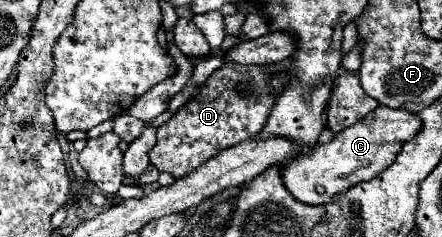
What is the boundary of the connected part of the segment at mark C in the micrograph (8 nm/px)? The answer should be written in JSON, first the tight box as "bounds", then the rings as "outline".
{"bounds":[282,106,422,204],"outline":[[[378,106],[366,118],[348,126],[328,144],[318,144],[312,152],[290,160],[282,168],[282,180],[288,192],[304,204],[328,204],[336,194],[350,190],[358,182],[372,180],[384,168],[388,168],[402,144],[412,140],[422,130],[422,120],[404,108]]]}

